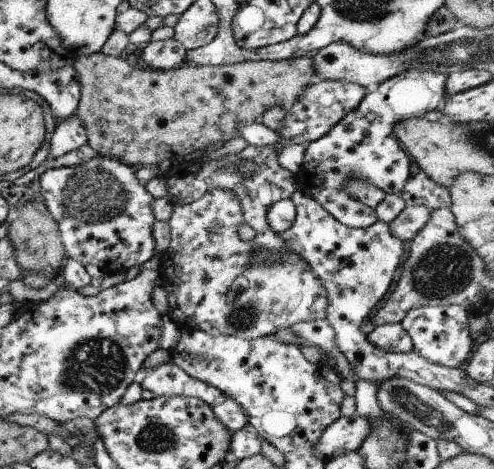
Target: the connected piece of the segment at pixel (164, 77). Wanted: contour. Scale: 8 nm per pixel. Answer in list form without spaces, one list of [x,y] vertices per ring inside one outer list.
[[[98,51],[74,57],[71,66],[80,83],[76,115],[86,129],[88,145],[96,155],[118,159],[135,168],[154,165],[178,155],[190,155],[212,143],[228,141],[237,132],[237,125],[250,124],[274,105],[288,109],[298,95],[302,95],[302,87],[318,81],[310,54],[282,61],[245,61],[218,67],[184,63],[170,71],[152,71],[140,64],[130,67],[124,57],[112,57]]]

